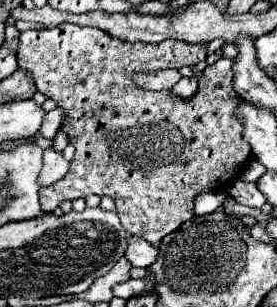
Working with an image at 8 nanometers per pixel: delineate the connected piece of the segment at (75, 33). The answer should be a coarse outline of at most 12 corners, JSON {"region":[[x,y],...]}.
{"region":[[59,24],[19,68],[63,108],[69,174],[41,208],[111,196],[151,244],[249,162],[231,58],[193,98],[135,72],[205,44]]}

